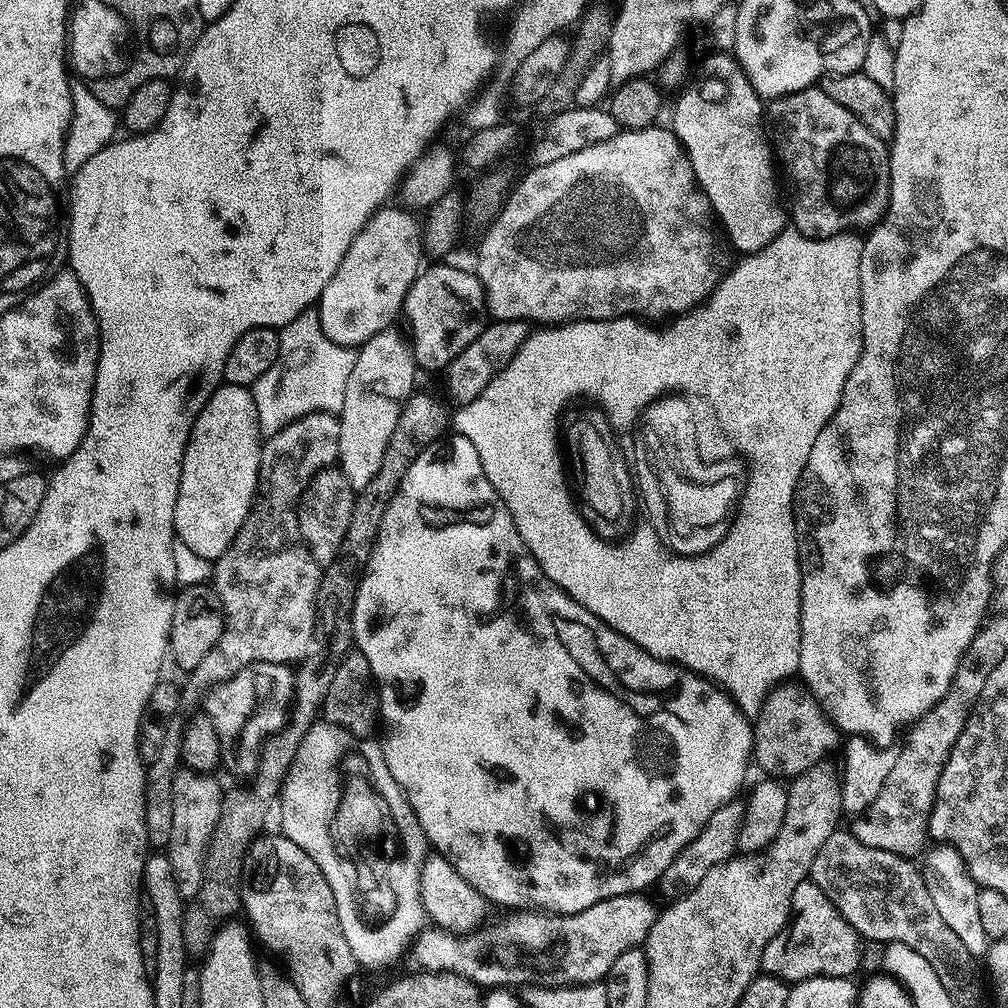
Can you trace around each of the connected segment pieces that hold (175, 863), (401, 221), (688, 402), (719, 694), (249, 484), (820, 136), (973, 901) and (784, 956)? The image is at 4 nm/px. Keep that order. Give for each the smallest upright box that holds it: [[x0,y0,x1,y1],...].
[[166,766,224,898],[318,207,422,349],[656,388,752,560],[352,434,752,916],[174,383,261,562],[766,86,891,240],[922,842,990,958],[760,878,860,982]]

